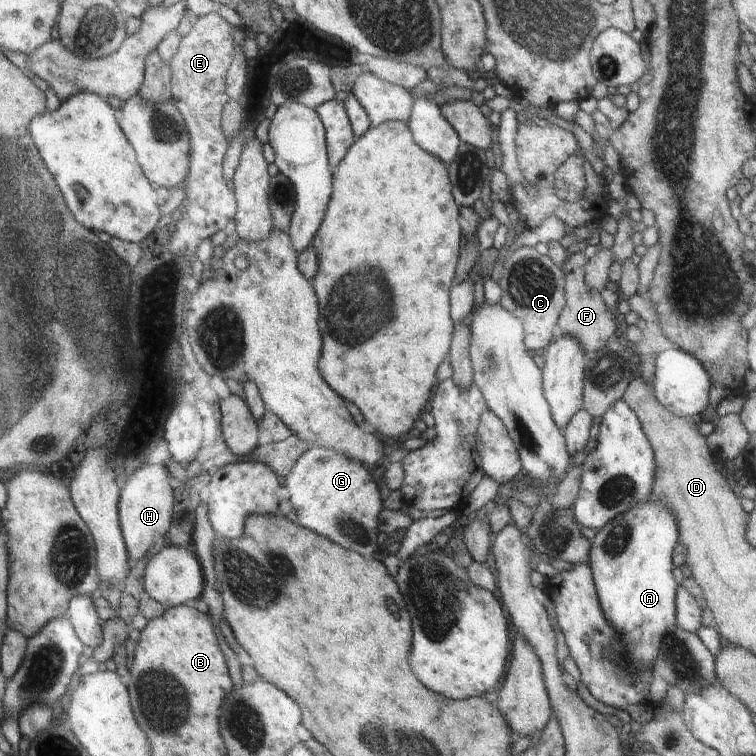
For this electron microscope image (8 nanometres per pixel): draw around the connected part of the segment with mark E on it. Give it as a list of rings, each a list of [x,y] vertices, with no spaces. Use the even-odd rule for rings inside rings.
[[[210,13],[192,19],[190,31],[181,38],[178,50],[168,61],[171,67],[171,101],[184,110],[184,122],[192,126],[192,174],[188,174],[188,182],[184,180],[181,184],[185,197],[174,212],[175,221],[194,222],[194,226],[210,224],[216,232],[226,228],[226,224],[238,216],[234,194],[222,178],[222,158],[229,140],[220,127],[222,109],[228,102],[224,80],[227,80],[226,72],[230,72],[235,61],[236,51],[233,28],[220,13]]]

